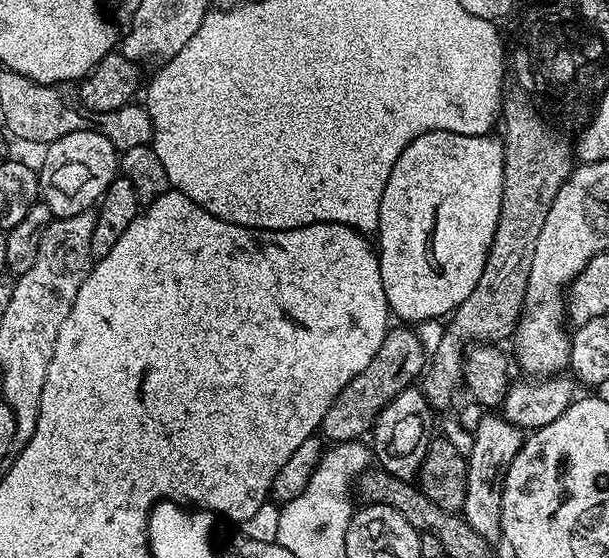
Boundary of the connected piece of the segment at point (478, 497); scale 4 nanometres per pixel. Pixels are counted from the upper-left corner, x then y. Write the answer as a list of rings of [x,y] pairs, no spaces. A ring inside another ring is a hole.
[[[484,414],[483,420],[473,429],[471,452],[466,452],[467,489],[461,512],[464,521],[488,541],[495,541],[501,535],[501,493],[503,492],[503,474],[507,466],[517,457],[523,447],[525,432],[513,425],[502,414]]]

